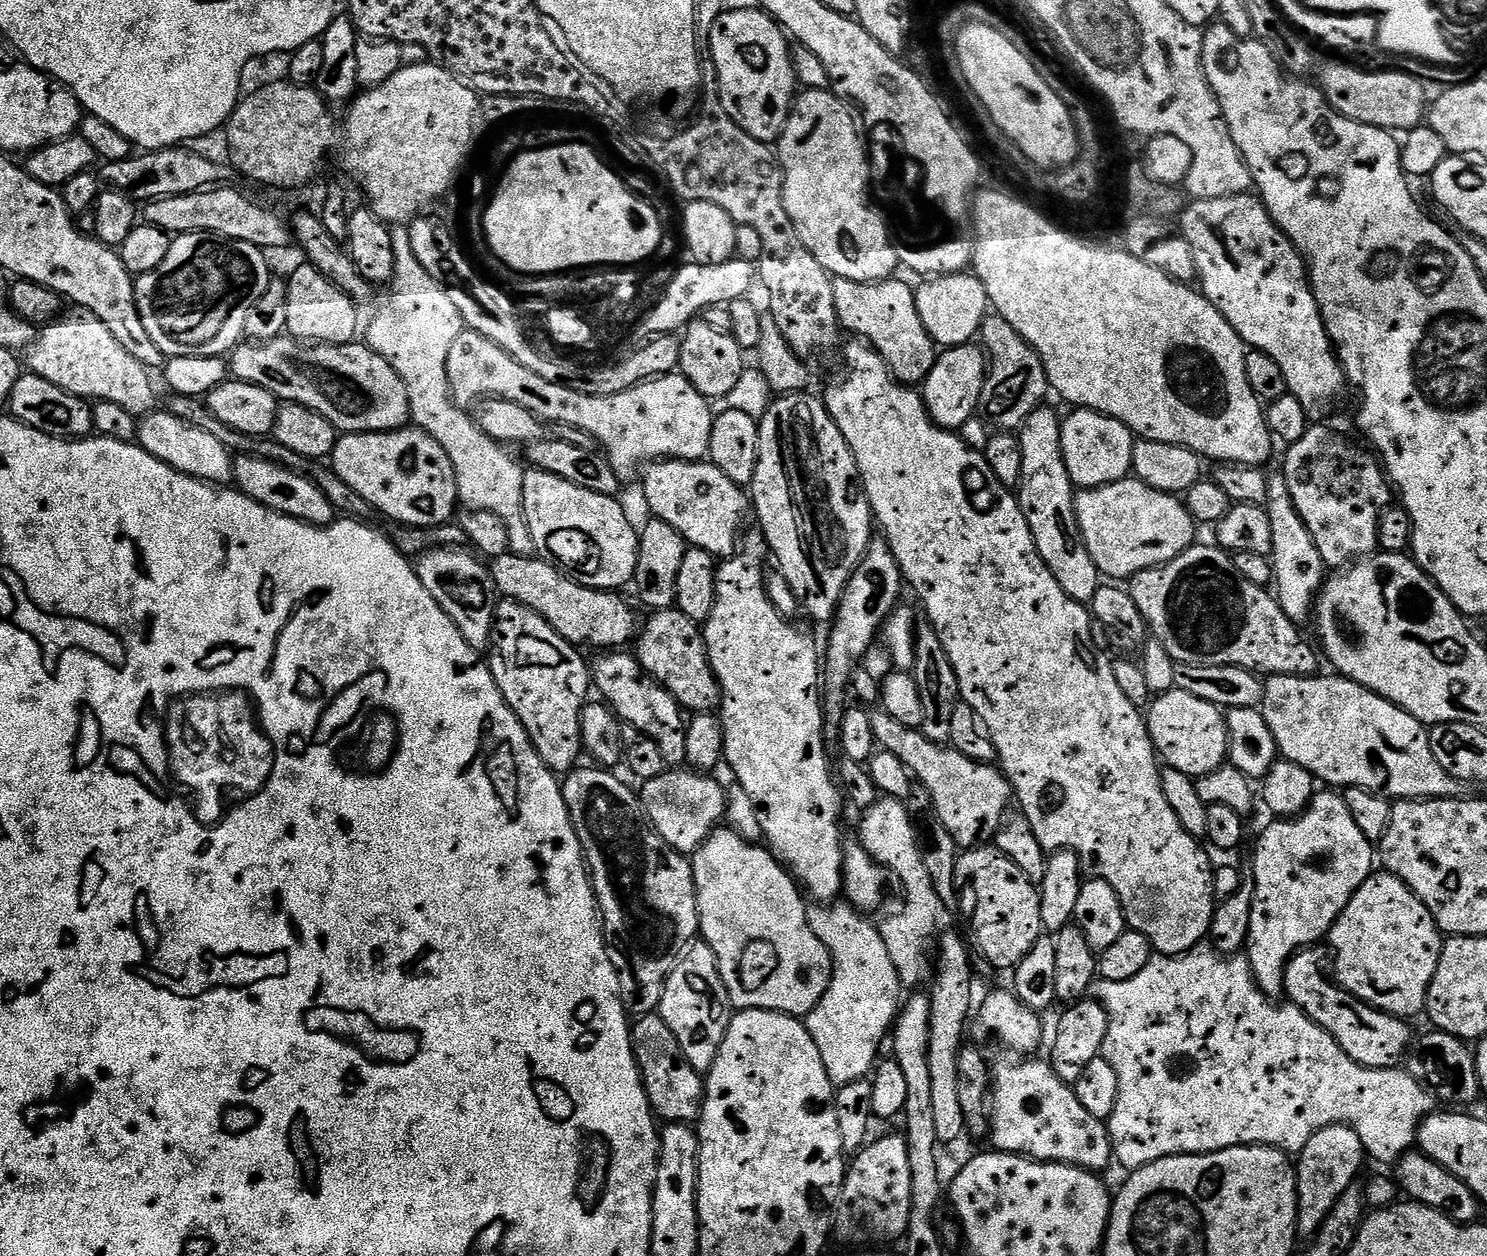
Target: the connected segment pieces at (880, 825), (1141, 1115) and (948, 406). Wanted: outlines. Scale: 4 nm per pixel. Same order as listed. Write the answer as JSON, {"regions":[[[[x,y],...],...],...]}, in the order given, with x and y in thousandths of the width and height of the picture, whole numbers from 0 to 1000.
{"regions":[[[[591,635],[580,646],[578,651],[578,671],[599,697],[601,694],[608,706],[608,721],[605,726],[591,733],[593,750],[596,750],[596,757],[599,760],[599,766],[601,766],[601,772],[604,772],[606,787],[618,787],[625,780],[624,757],[626,755],[627,757],[629,738],[632,736],[632,726],[633,727],[631,709],[628,709],[628,702],[625,702],[625,696],[623,696],[623,689],[620,686],[620,680],[616,670],[616,658],[613,657],[609,638]]],[[[810,750],[794,761],[775,760],[773,766],[768,769],[767,774],[763,775],[763,779],[757,779],[757,782],[738,779],[734,784],[734,792],[740,797],[745,808],[745,819],[741,839],[752,855],[752,881],[749,881],[749,887],[744,894],[745,904],[748,908],[750,926],[753,926],[755,929],[759,930],[758,932],[767,930],[785,920],[804,920],[825,914],[835,914],[839,911],[848,911],[850,914],[860,914],[861,917],[874,919],[884,901],[902,893],[909,898],[911,903],[913,903],[918,918],[922,923],[923,920],[927,926],[936,928],[953,910],[955,894],[964,885],[964,870],[944,850],[919,850],[911,846],[911,842],[908,842],[905,836],[900,833],[898,826],[892,820],[889,820],[889,817],[883,814],[876,803],[868,798],[859,798],[856,794],[852,793],[842,779],[842,770],[839,768],[839,760],[821,761],[820,757],[816,756]]],[[[656,273],[633,279],[620,307],[621,322],[631,341],[648,342],[648,337],[657,330],[662,302],[664,300],[664,284]]]]}

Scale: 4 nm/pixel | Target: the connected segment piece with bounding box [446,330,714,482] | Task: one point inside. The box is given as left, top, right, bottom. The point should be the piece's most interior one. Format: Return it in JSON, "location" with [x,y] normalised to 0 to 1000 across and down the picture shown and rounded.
{"location":[447,333]}

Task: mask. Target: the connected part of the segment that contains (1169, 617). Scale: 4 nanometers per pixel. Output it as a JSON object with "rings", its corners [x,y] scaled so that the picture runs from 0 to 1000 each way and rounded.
{"rings":[[[808,432],[802,432],[802,436],[798,436],[797,439],[795,441],[792,441],[792,444],[790,444],[787,447],[784,447],[783,449],[778,449],[776,452],[771,452],[771,454],[768,454],[765,457],[763,457],[760,460],[760,464],[758,466],[759,472],[763,476],[763,479],[765,482],[765,486],[768,489],[768,492],[772,497],[772,502],[774,506],[777,509],[779,512],[781,514],[784,514],[784,519],[787,521],[787,524],[790,526],[791,529],[808,529],[808,530],[830,530],[831,532],[837,532],[839,535],[843,535],[847,537],[848,539],[852,540],[853,538],[884,538],[886,537],[888,534],[888,532],[888,525],[888,523],[886,521],[886,517],[884,515],[882,517],[882,513],[879,510],[878,507],[876,506],[875,498],[871,497],[868,492],[865,492],[865,489],[862,486],[862,482],[858,478],[857,474],[853,468],[847,468],[846,467],[843,467],[843,463],[841,463],[841,460],[835,460],[835,457],[833,454],[833,451],[830,451],[830,447],[829,447],[829,443],[826,440],[824,439],[822,436],[820,435],[816,435],[814,432],[812,433],[807,433]]]}

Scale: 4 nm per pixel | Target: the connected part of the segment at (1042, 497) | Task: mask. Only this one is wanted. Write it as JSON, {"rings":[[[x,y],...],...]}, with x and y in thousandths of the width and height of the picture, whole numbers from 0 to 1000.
{"rings":[[[700,323],[695,326],[685,344],[687,358],[687,381],[685,386],[686,405],[689,407],[690,416],[695,425],[698,441],[703,447],[706,457],[709,457],[711,467],[714,467],[720,476],[732,482],[740,469],[741,456],[733,444],[733,438],[730,438],[730,432],[724,415],[722,386],[714,365],[714,334],[712,330],[710,332],[709,326],[705,324]]]}

